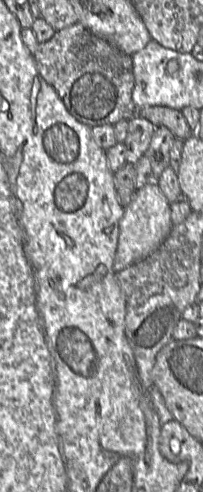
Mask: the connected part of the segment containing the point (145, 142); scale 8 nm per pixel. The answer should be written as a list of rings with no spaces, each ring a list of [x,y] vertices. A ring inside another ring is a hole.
[[[138,114],[129,119],[128,123],[127,136],[123,142],[126,147],[126,161],[136,164],[145,155],[156,127]]]

